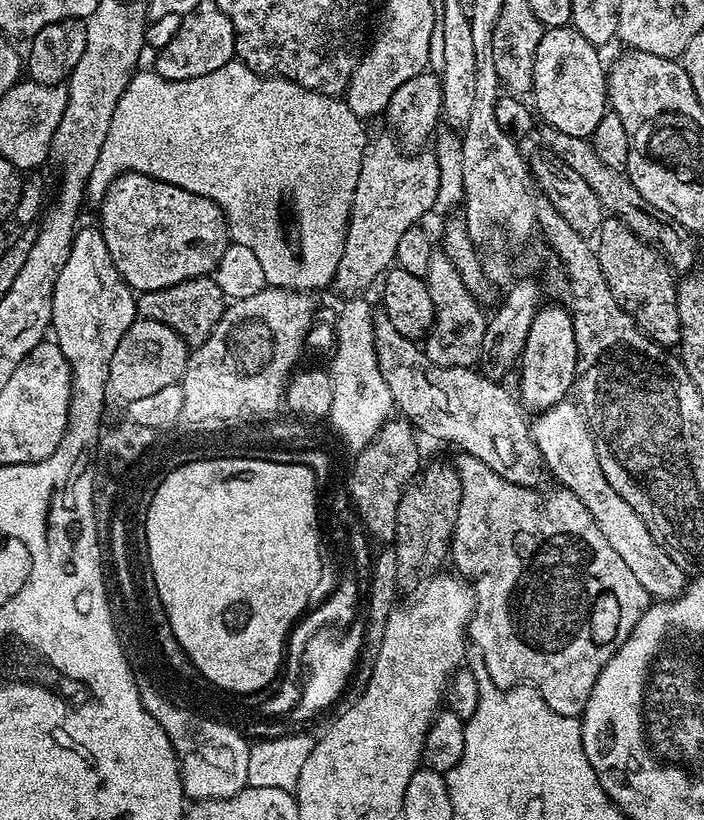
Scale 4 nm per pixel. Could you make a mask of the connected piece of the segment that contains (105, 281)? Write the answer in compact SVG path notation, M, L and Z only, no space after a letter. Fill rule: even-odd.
M85 226L77 229L75 240L71 244L70 258L66 260L55 283L54 302L51 306L51 329L55 342L61 348L72 370L72 384L80 384L80 380L84 380L84 384L100 384L100 401L106 404L111 359L114 358L114 352L122 336L138 318L137 297L118 274L99 227Z

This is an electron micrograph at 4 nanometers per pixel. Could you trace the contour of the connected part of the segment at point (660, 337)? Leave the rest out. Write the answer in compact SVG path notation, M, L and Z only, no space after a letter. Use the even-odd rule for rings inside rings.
M615 218L604 221L599 233L600 249L594 255L602 266L602 274L622 310L634 318L634 322L655 344L676 346L680 343L680 319L678 318L677 277L663 256L651 244L635 236L625 224Z

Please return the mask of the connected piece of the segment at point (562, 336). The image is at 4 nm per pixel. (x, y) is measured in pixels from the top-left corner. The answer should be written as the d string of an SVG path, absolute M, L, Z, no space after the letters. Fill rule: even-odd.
M541 307L534 322L530 322L530 334L526 336L526 346L520 355L518 373L520 372L519 399L525 409L543 410L565 403L564 396L573 391L576 382L576 363L578 346L574 342L574 322L567 307Z

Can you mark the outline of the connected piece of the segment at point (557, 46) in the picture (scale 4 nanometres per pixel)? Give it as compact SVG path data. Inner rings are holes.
M572 26L566 28L549 28L544 33L542 42L538 44L536 62L534 64L534 82L532 92L536 96L535 111L545 121L547 127L562 130L562 134L574 134L585 138L591 137L592 131L602 122L605 112L609 111L608 77L606 64L600 61L597 45L591 44Z

